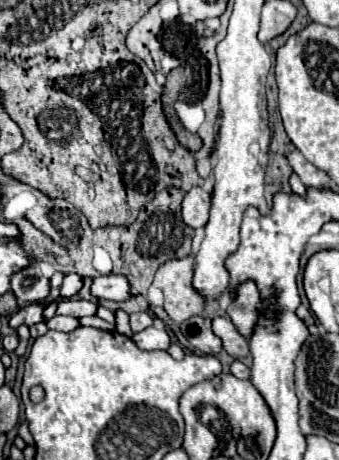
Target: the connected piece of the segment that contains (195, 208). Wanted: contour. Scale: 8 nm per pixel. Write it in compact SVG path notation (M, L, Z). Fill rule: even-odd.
M200 186L190 188L182 200L182 218L190 228L202 228L208 220L210 210L210 192Z

